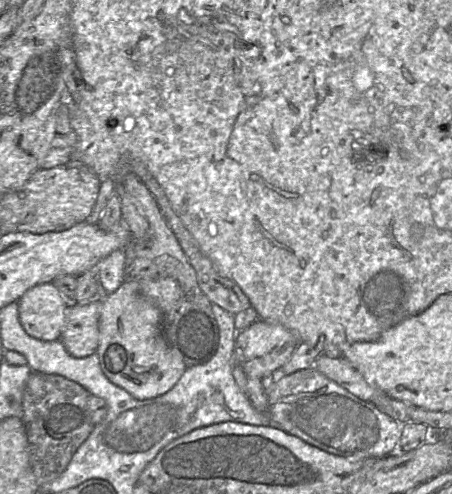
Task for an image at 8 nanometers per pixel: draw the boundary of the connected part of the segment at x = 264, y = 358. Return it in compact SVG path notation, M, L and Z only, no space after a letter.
M259 319L245 330L236 332L235 363L242 368L245 375L261 379L284 366L298 344L295 334L284 326Z

